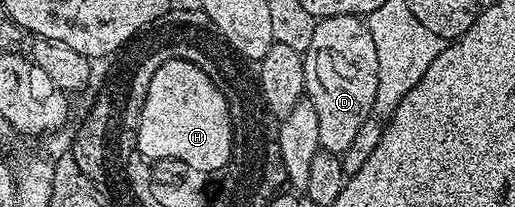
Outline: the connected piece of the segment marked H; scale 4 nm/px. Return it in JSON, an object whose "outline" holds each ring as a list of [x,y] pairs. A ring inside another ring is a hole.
{"outline":[[[189,61],[165,62],[157,74],[153,74],[149,94],[145,94],[139,129],[143,132],[143,152],[151,152],[151,156],[183,156],[186,164],[197,164],[199,167],[221,166],[226,169],[231,164],[232,131],[226,99],[221,90]]]}

